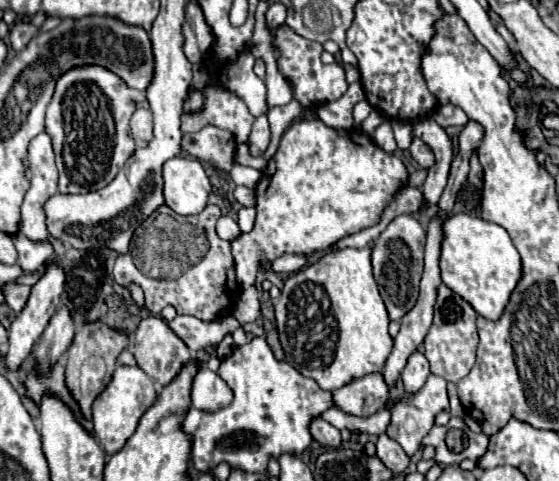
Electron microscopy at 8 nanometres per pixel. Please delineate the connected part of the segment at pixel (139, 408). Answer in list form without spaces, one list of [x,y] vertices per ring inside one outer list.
[[[116,365],[116,371],[112,375],[110,385],[96,397],[94,407],[92,407],[92,423],[94,423],[94,435],[98,443],[104,447],[106,455],[118,453],[124,443],[132,437],[136,431],[136,425],[144,411],[154,403],[156,399],[156,387],[154,381],[138,367],[126,367],[126,365]]]

